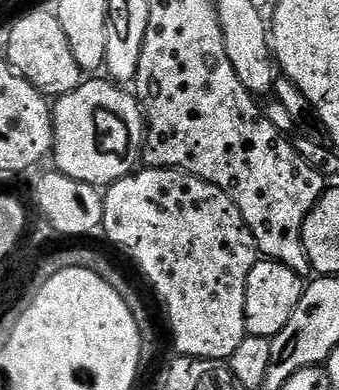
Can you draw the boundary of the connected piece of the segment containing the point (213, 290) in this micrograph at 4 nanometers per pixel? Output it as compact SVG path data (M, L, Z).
M140 168L128 177L123 177L106 186L103 193L101 233L104 233L117 248L124 249L139 264L140 271L147 276L148 283L155 288L156 295L163 300L163 305L167 308L167 321L171 324L172 335L175 336L176 354L184 357L199 357L203 361L226 362L231 358L233 351L237 351L241 339L245 339L249 335L245 323L245 287L249 283L249 271L253 271L253 267L256 261L260 260L261 254L255 245L255 240L245 223L245 219L241 215L241 211L237 211L237 203L233 203L233 199L229 199L229 195L225 195L225 191L221 191L221 187L217 187L197 175L187 173L184 169Z

